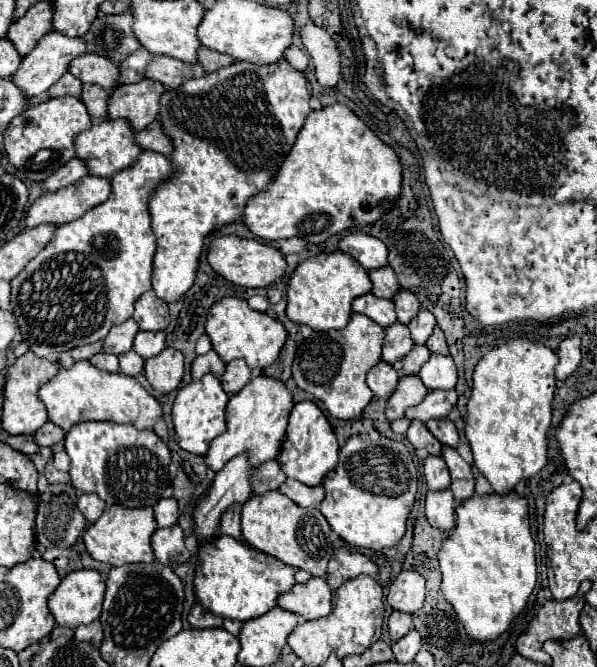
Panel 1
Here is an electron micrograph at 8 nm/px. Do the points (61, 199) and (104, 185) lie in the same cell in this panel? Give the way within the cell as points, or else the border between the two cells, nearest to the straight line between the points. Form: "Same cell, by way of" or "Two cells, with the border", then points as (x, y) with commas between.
Same cell, by way of (82, 190)

